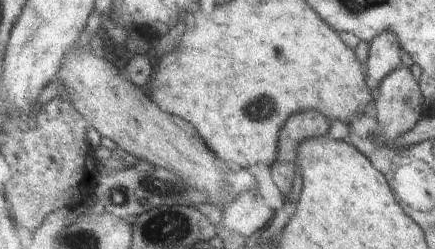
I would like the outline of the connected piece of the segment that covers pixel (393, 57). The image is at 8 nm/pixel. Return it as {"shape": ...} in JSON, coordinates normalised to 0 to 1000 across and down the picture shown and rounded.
{"shape":[[[887,129],[851,177],[844,297],[862,390],[878,357],[878,333],[929,269],[924,177],[910,133]]]}

